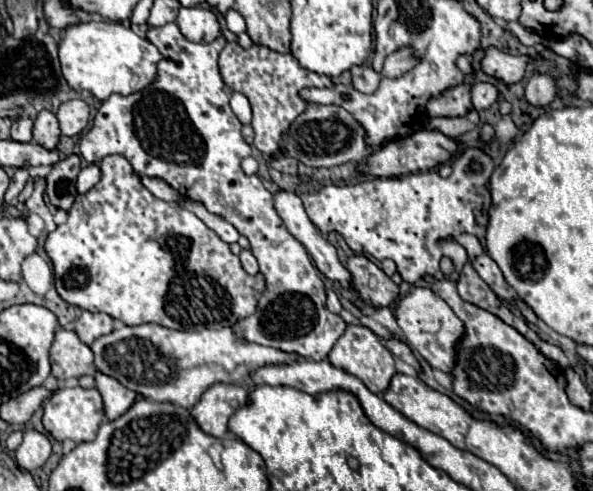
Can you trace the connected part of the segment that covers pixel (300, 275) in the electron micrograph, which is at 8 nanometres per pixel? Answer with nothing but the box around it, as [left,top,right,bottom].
[79,23,347,361]

